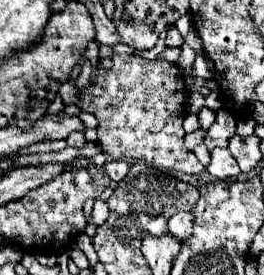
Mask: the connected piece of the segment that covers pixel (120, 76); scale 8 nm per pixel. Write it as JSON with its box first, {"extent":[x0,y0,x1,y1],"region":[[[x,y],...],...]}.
{"extent":[59,55,205,173],"region":[[[113,55],[113,67],[97,67],[97,79],[87,89],[79,89],[75,79],[59,89],[63,105],[75,105],[93,113],[99,121],[97,135],[103,153],[115,159],[133,157],[137,161],[175,169],[183,173],[201,173],[205,167],[183,145],[185,119],[185,77],[183,71],[165,59],[145,59],[141,55]]]}

